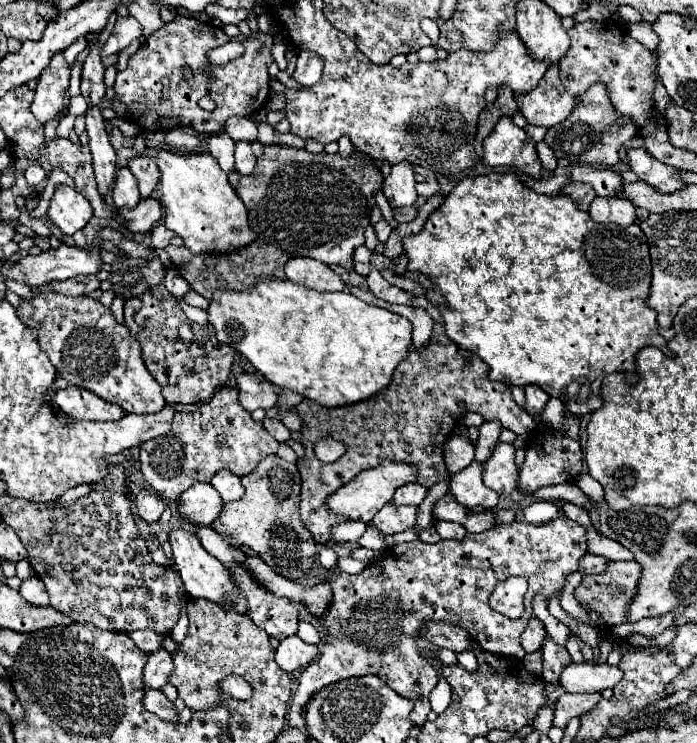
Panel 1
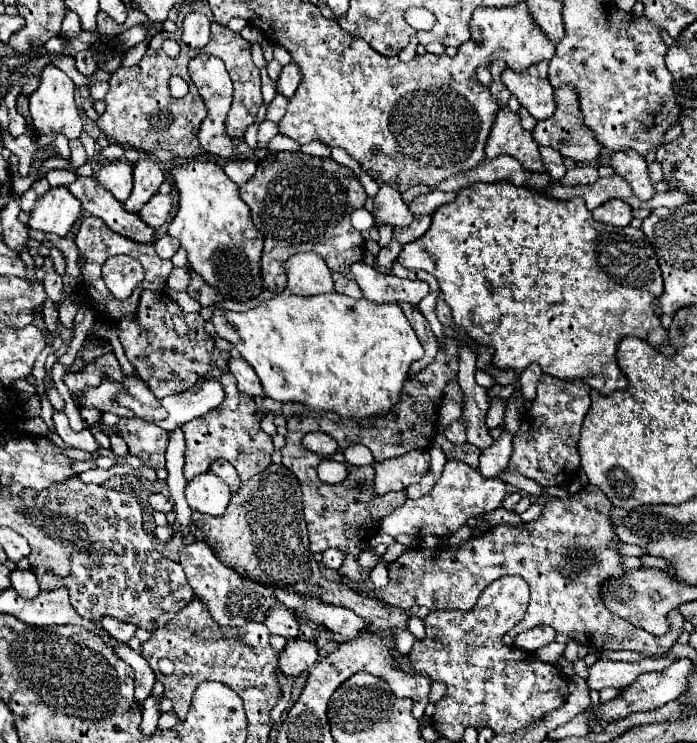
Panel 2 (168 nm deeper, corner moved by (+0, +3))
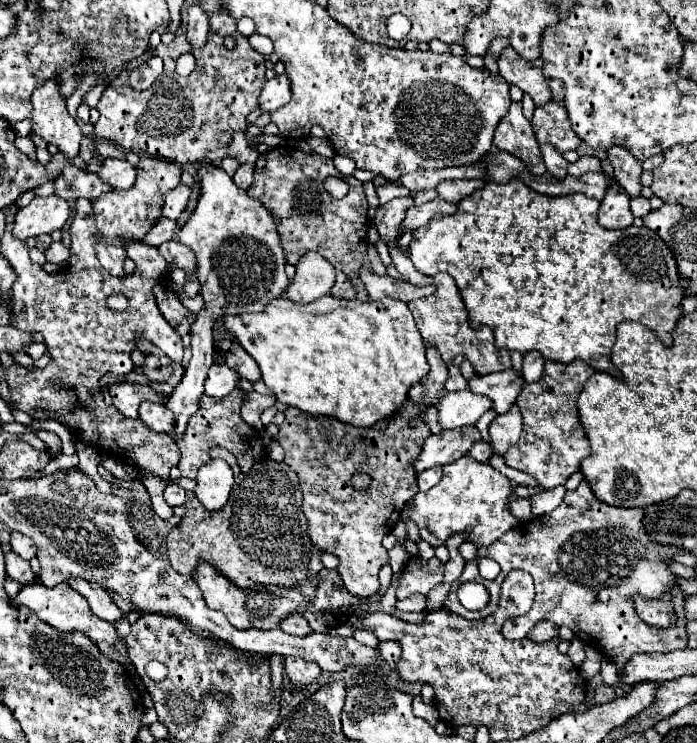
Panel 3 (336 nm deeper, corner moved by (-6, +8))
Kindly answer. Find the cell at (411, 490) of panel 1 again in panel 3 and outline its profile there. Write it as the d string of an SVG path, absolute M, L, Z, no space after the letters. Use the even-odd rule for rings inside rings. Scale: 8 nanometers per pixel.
M442 466L428 468L428 470L424 470L424 472L418 474L418 488L420 488L422 492L426 492L426 490L430 490L432 486L436 486L436 484L440 482L440 478L442 478Z

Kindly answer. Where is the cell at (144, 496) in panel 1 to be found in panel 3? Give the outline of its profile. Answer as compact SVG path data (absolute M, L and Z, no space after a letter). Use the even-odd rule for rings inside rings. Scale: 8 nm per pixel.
M170 482L170 484L166 486L166 490L164 490L164 500L166 500L170 506L180 506L180 504L186 502L186 492L184 492L182 486Z

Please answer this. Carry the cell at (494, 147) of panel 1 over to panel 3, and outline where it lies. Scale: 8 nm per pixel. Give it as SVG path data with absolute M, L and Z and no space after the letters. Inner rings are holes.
M512 102L508 114L500 120L494 132L494 146L518 156L534 174L544 174L546 166L540 158L540 148L534 138L530 120L522 114L522 104Z

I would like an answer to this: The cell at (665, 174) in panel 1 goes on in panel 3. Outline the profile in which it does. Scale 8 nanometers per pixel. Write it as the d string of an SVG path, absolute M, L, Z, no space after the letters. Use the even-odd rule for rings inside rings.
M612 146L608 148L608 160L614 168L614 178L622 186L622 190L630 196L636 198L640 196L640 174L642 174L642 162L638 162L626 148L622 146Z

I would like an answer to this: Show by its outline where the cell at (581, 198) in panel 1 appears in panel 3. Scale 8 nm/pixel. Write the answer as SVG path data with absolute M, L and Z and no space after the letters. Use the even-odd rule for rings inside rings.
M582 156L568 166L568 174L572 176L582 176L586 172L600 172L600 160L594 156Z

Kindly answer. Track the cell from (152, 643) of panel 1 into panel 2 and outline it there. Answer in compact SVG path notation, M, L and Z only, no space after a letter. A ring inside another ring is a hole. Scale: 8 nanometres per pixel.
M102 619L102 627L114 637L114 639L118 639L120 643L128 643L134 635L136 635L136 631L138 631L138 627L136 625L128 625L128 623L122 623L122 621L116 621L116 619Z

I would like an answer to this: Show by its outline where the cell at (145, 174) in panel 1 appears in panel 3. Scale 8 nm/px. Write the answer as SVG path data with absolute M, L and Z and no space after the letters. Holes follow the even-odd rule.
M142 156L140 164L136 166L136 182L130 190L110 190L100 198L92 200L96 228L100 232L100 242L96 244L96 256L100 264L106 268L108 274L122 278L124 276L124 258L126 258L126 244L140 242L150 228L162 218L162 204L166 194L180 184L182 168L178 164L170 164L166 160L158 160L152 156Z

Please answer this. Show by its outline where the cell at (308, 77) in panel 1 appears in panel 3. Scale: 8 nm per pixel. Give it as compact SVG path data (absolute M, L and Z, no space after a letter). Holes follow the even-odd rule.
M286 74L274 76L264 84L258 108L262 112L274 112L280 106L284 106L286 100L290 100L290 80L286 78Z

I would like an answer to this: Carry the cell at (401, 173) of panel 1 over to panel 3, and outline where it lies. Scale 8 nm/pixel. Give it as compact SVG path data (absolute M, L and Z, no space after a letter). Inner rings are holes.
M412 196L394 198L394 200L390 200L388 204L378 206L376 216L374 216L374 226L376 226L382 242L384 242L384 244L394 242L400 252L406 252L406 250L398 244L398 238L400 238L400 234L402 234L402 220L406 218L406 210L408 210L412 204L414 204L414 202L412 202Z

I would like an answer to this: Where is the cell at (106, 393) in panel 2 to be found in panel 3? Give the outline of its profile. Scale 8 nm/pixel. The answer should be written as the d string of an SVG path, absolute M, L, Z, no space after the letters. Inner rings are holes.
M132 382L110 386L110 396L112 396L112 404L126 418L138 418L138 408L140 408L142 400L160 402L160 404L166 402L166 398L162 394L158 394L156 390L152 390L150 386L132 384Z

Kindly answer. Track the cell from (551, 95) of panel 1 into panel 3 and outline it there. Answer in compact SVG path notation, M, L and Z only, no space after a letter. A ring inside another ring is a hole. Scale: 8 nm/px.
M506 48L498 58L498 72L508 84L530 94L536 106L544 106L552 94L542 76L542 64L542 58L524 60L514 48Z

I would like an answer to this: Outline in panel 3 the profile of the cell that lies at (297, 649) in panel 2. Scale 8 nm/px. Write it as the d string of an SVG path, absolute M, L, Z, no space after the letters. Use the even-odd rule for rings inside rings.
M294 656L284 658L284 672L294 686L308 686L320 676L318 664L312 664Z

